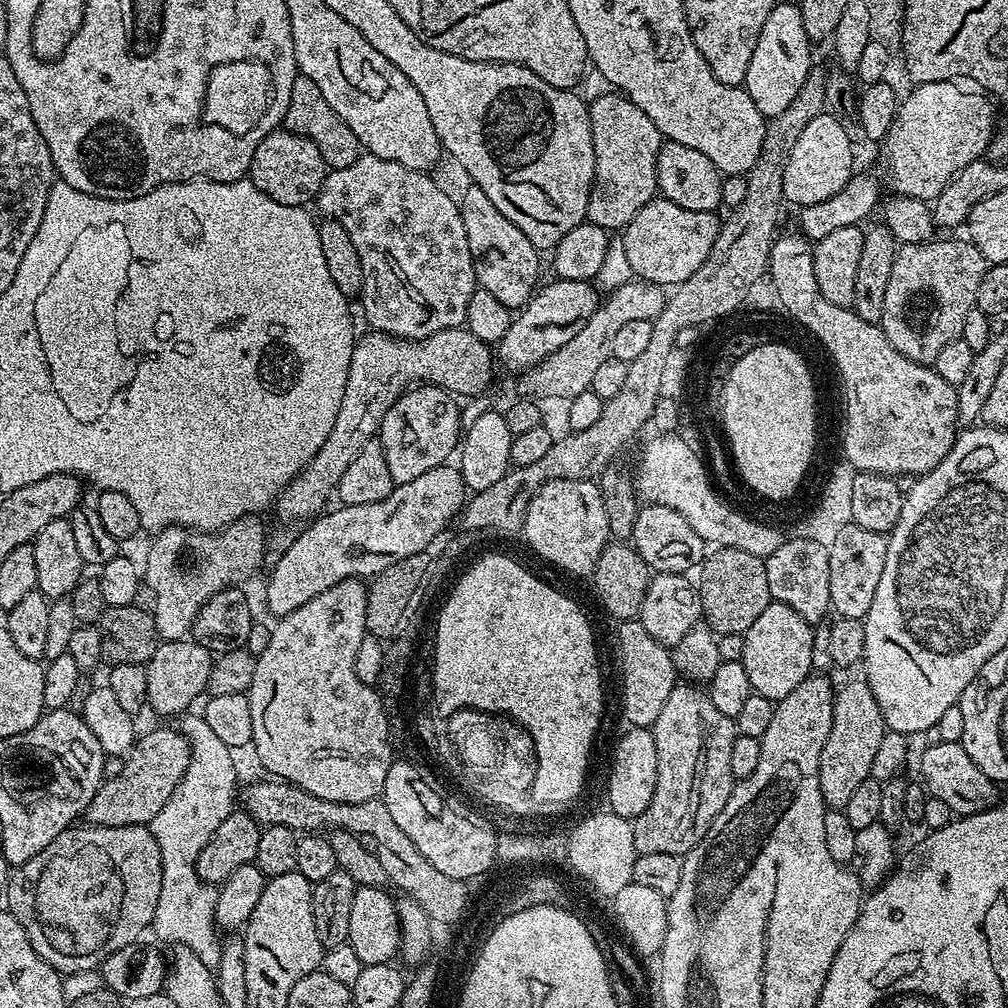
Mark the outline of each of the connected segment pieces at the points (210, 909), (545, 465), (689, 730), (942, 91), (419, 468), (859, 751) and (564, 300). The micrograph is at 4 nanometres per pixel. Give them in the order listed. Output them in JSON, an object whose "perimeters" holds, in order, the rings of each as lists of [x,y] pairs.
{"perimeters":[[[[196,714],[196,716],[185,715],[181,722],[178,724],[179,731],[184,733],[185,738],[188,740],[190,746],[190,762],[186,766],[186,774],[182,774],[182,782],[178,782],[178,786],[174,790],[174,794],[170,794],[170,802],[166,802],[166,806],[162,806],[162,810],[158,810],[158,814],[154,814],[152,823],[150,825],[152,833],[154,834],[154,842],[158,842],[158,850],[162,854],[162,894],[158,894],[158,910],[154,910],[154,918],[152,919],[152,926],[150,929],[151,935],[156,935],[158,939],[165,940],[168,946],[175,946],[181,944],[186,946],[190,950],[194,950],[194,954],[198,954],[198,958],[202,958],[202,963],[206,967],[215,970],[220,961],[220,945],[221,941],[216,940],[218,935],[218,929],[216,926],[216,894],[218,891],[215,883],[208,883],[199,876],[199,872],[196,869],[196,863],[198,862],[199,855],[201,854],[203,847],[210,842],[210,838],[214,837],[214,832],[218,829],[218,826],[225,822],[228,815],[234,811],[238,804],[238,788],[236,792],[236,760],[234,757],[233,749],[226,746],[226,742],[221,742],[215,734],[210,731],[210,726],[206,726],[203,715]]],[[[813,66],[808,71],[802,90],[798,90],[798,98],[794,98],[782,114],[767,121],[761,153],[753,168],[744,176],[746,200],[727,213],[728,220],[726,216],[721,223],[720,233],[706,262],[702,262],[702,266],[698,266],[686,282],[671,289],[664,309],[652,321],[650,343],[643,354],[638,354],[638,358],[627,361],[625,368],[628,369],[624,372],[620,392],[605,399],[602,418],[598,418],[590,430],[569,431],[568,436],[561,440],[560,437],[553,439],[550,450],[546,450],[546,455],[538,458],[538,462],[530,462],[530,466],[521,468],[513,467],[499,482],[494,482],[490,490],[469,495],[462,509],[462,521],[469,528],[469,533],[501,532],[504,536],[523,533],[526,510],[541,486],[552,480],[596,480],[615,461],[612,459],[623,450],[624,444],[630,443],[644,427],[649,427],[660,404],[660,391],[664,388],[664,375],[668,372],[668,359],[674,355],[678,332],[687,327],[701,326],[709,316],[719,315],[736,305],[748,285],[759,276],[760,268],[768,264],[772,241],[778,232],[776,223],[780,220],[780,204],[785,203],[782,178],[786,162],[802,130],[806,130],[818,114],[826,111],[827,76],[825,69]]],[[[677,683],[675,690],[666,698],[658,718],[651,726],[654,746],[658,754],[658,778],[654,786],[654,798],[650,798],[650,806],[637,816],[634,830],[634,846],[639,854],[674,854],[683,857],[692,849],[682,842],[680,836],[690,836],[694,832],[696,808],[698,808],[698,786],[704,774],[706,760],[706,744],[700,742],[702,724],[710,724],[716,720],[718,706],[708,697],[707,691],[695,683]]],[[[935,80],[934,82],[926,82],[925,84],[915,85],[911,90],[912,93],[908,97],[899,101],[896,109],[896,120],[890,126],[890,130],[884,135],[882,147],[884,147],[884,164],[886,169],[886,180],[890,185],[891,191],[898,196],[909,196],[910,198],[918,198],[919,200],[935,201],[938,194],[942,194],[942,190],[954,178],[954,174],[958,174],[958,170],[962,170],[962,166],[970,166],[970,162],[981,159],[988,151],[988,146],[996,131],[996,123],[994,124],[994,106],[993,99],[980,90],[964,90],[959,88],[960,85],[956,80]]],[[[435,384],[413,386],[396,399],[394,406],[386,410],[378,433],[393,485],[410,482],[418,474],[426,474],[426,470],[434,470],[453,459],[462,439],[461,411],[457,397]]],[[[867,679],[852,680],[849,684],[839,685],[834,702],[834,722],[830,722],[830,738],[822,746],[818,782],[825,805],[832,810],[843,810],[846,802],[854,794],[854,789],[871,777],[874,754],[881,745],[886,731],[882,710]]],[[[559,278],[553,281],[553,284],[548,284],[545,288],[543,285],[532,299],[513,315],[506,334],[494,348],[499,367],[501,364],[512,372],[521,371],[520,373],[535,368],[547,356],[554,354],[554,350],[566,346],[566,342],[570,342],[570,338],[574,338],[574,334],[578,334],[578,330],[586,326],[588,319],[599,307],[601,293],[589,281]]]]}

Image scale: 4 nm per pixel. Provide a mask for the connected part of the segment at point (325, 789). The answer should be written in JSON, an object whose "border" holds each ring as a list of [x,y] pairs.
{"border":[[[363,579],[343,580],[338,582],[338,586],[330,586],[330,590],[324,590],[322,594],[318,594],[318,598],[312,598],[310,602],[306,602],[306,606],[298,606],[298,610],[279,617],[275,621],[276,624],[271,625],[272,633],[266,650],[262,650],[262,654],[256,657],[254,682],[246,693],[250,702],[250,718],[254,718],[251,747],[256,748],[256,756],[260,759],[261,766],[268,771],[265,773],[330,802],[366,802],[377,799],[383,793],[386,774],[394,759],[394,751],[388,741],[388,715],[384,712],[381,695],[373,685],[364,684],[362,678],[354,674],[354,654],[358,654],[358,645],[362,643],[362,638],[366,634],[367,601],[368,584]]]}

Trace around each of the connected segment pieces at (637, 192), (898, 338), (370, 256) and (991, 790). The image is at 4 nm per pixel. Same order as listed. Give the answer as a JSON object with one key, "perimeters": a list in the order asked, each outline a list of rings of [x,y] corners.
{"perimeters":[[[[613,90],[588,104],[590,134],[594,138],[594,182],[590,190],[587,223],[606,230],[623,230],[657,195],[656,163],[660,132],[628,97]]],[[[933,238],[926,244],[906,244],[897,251],[894,266],[890,270],[890,283],[886,286],[886,302],[879,326],[890,338],[890,344],[900,354],[906,354],[915,364],[931,365],[938,358],[942,346],[951,340],[959,340],[967,312],[976,306],[978,286],[984,272],[990,266],[975,246],[967,239],[940,240]]],[[[361,154],[350,166],[333,168],[324,177],[320,188],[318,205],[324,214],[334,214],[335,219],[346,226],[346,234],[350,234],[350,242],[354,242],[354,250],[358,250],[358,258],[362,262],[362,270],[366,273],[366,297],[368,296],[368,325],[369,329],[397,336],[400,340],[424,340],[427,336],[438,334],[447,328],[461,327],[466,321],[468,303],[477,290],[474,262],[470,254],[470,242],[466,234],[466,226],[462,226],[460,205],[455,199],[451,200],[434,181],[428,172],[410,170],[398,162],[383,160],[371,154]]],[[[940,740],[935,742],[920,756],[920,776],[929,796],[939,798],[946,802],[950,810],[957,816],[969,816],[978,814],[996,807],[1002,799],[1002,793],[999,792],[997,781],[991,780],[966,754],[963,744],[946,742]]]]}

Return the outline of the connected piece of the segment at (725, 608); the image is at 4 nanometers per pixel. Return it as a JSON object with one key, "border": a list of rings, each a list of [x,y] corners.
{"border":[[[737,547],[713,549],[701,564],[698,591],[705,623],[717,635],[743,635],[771,602],[765,559]]]}

